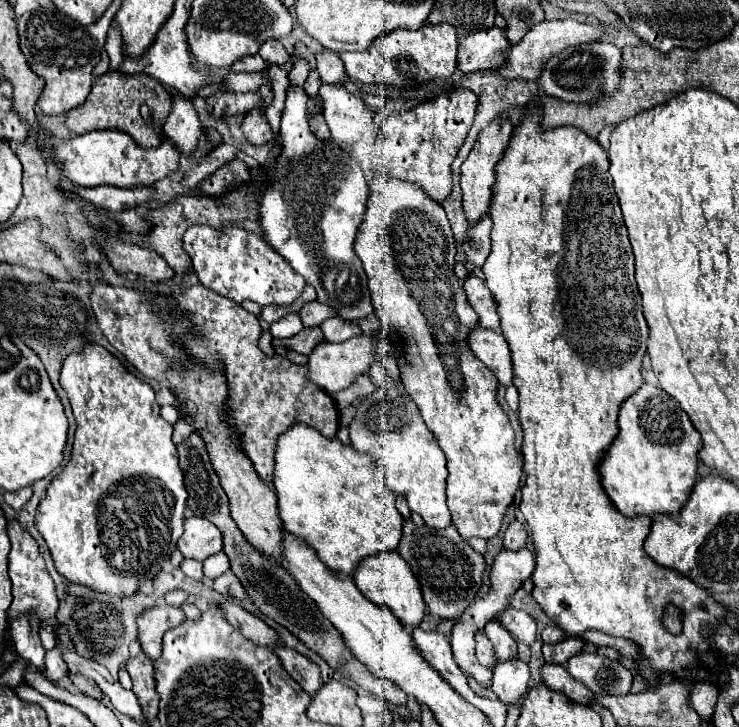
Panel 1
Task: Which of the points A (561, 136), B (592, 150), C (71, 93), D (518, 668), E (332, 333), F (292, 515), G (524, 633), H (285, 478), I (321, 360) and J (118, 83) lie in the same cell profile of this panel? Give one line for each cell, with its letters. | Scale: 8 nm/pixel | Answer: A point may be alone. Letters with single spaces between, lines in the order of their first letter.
A B
C
D
E
F H
G
I
J

